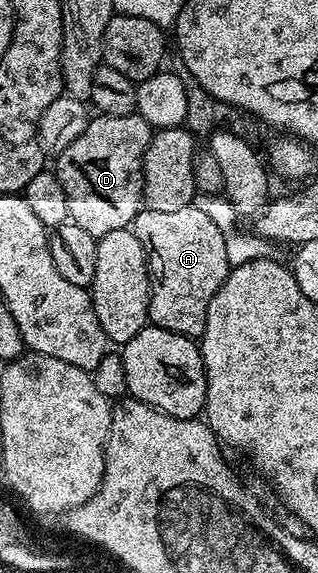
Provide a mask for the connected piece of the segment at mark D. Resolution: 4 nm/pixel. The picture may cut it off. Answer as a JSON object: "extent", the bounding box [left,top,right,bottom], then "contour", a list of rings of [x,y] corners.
{"extent":[56,114,152,238],"contour":[[[137,114],[95,115],[90,125],[56,157],[56,175],[68,198],[70,220],[95,238],[130,228],[144,207],[142,159],[150,145],[152,127]]]}

